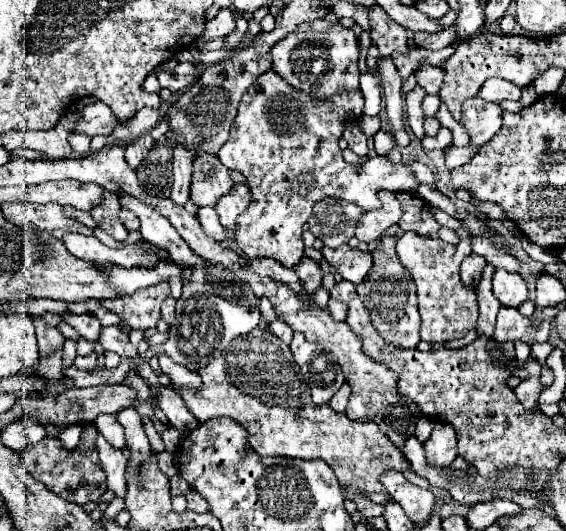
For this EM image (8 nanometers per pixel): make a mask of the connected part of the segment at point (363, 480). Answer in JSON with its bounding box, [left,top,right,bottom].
[180,330,410,494]

